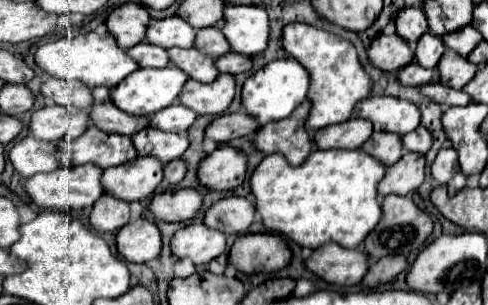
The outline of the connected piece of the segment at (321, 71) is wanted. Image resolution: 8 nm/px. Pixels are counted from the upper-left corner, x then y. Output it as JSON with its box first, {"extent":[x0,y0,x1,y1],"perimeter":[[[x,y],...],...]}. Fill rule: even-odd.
{"extent":[281,23,371,133],"perimeter":[[[289,23],[281,31],[281,45],[295,61],[299,61],[309,71],[311,77],[307,91],[307,99],[311,101],[311,113],[307,117],[309,133],[351,119],[355,103],[371,95],[371,79],[363,71],[357,51],[349,41],[343,41],[307,23]]]}

